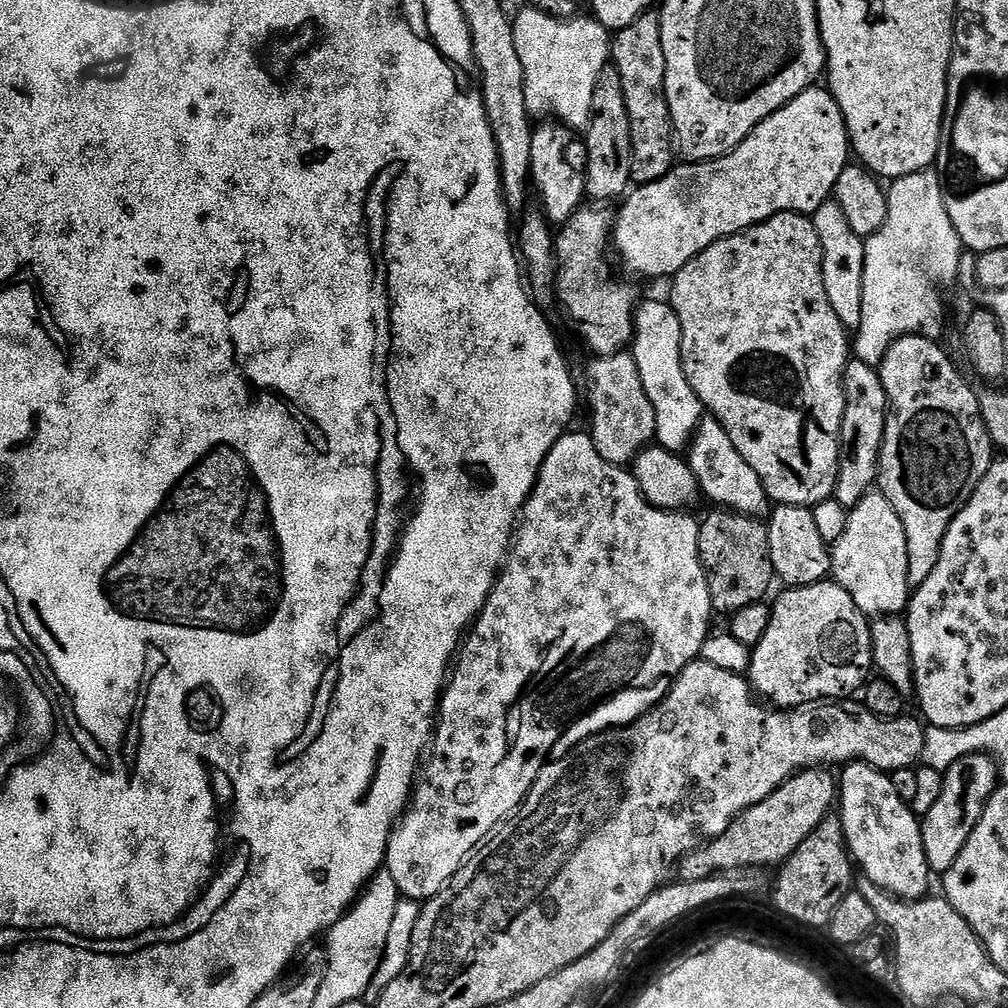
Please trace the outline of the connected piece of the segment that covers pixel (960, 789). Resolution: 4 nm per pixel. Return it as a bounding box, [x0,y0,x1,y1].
[922,752,1000,874]

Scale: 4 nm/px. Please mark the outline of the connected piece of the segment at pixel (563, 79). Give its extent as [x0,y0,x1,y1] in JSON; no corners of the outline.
[512,7,610,130]

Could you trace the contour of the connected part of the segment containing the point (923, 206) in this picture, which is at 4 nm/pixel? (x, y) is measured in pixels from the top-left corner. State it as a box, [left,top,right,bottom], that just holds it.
[854,170,966,369]

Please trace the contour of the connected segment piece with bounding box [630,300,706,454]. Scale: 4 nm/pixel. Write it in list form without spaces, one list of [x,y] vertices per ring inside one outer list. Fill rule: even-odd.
[[[648,300],[637,307],[630,351],[634,362],[638,362],[638,374],[642,378],[642,386],[646,386],[646,398],[650,398],[650,406],[654,406],[655,443],[667,452],[677,454],[683,453],[691,445],[696,427],[706,412],[698,394],[694,394],[690,382],[686,382],[681,342],[682,326],[671,303]]]

